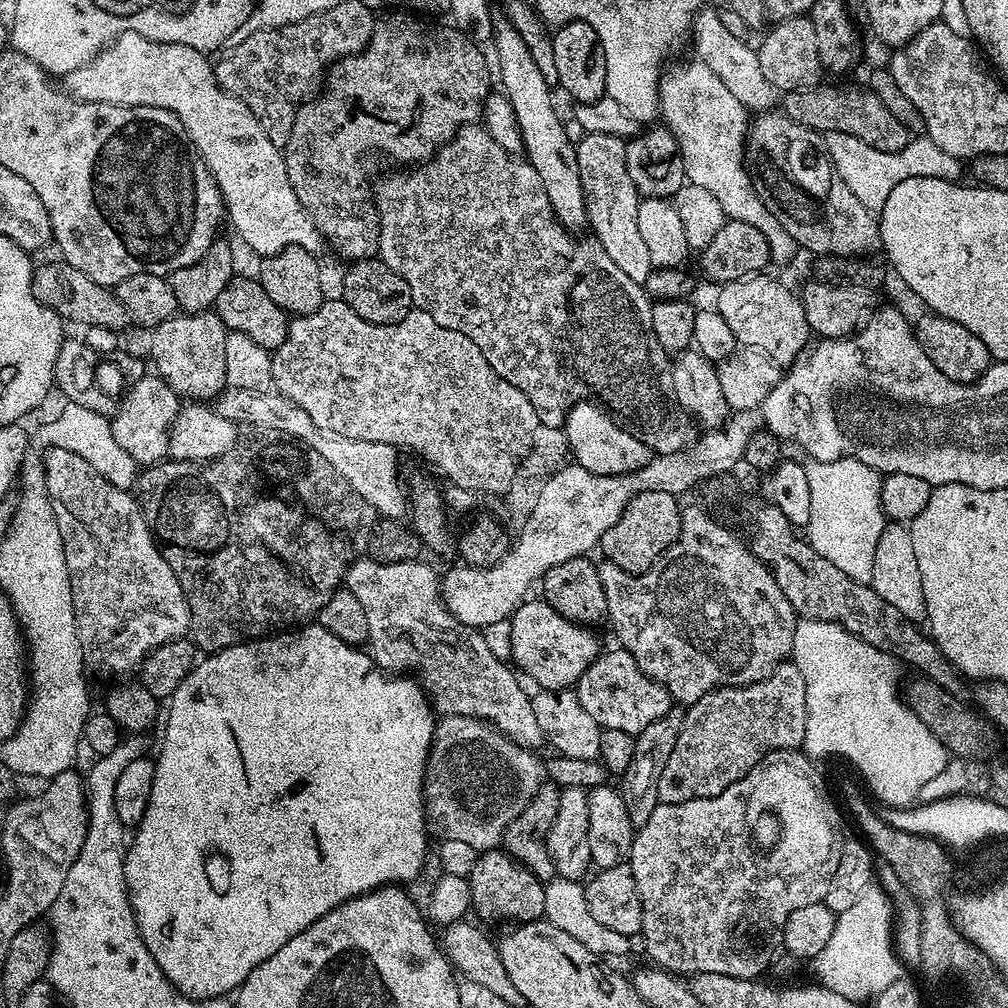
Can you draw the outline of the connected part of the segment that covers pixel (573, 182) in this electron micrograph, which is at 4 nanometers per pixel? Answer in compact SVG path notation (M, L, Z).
M497 19L496 29L492 32L492 40L496 43L496 56L504 60L504 88L502 95L512 102L514 116L520 127L520 137L524 143L523 155L529 164L538 170L538 178L542 178L542 186L546 186L546 194L550 198L550 206L565 228L577 230L588 223L588 211L584 208L584 191L582 178L577 176L578 158L576 144L566 134L564 124L558 113L552 109L553 89L545 84L542 70L534 66L534 58L521 43L522 34L514 30L510 21Z

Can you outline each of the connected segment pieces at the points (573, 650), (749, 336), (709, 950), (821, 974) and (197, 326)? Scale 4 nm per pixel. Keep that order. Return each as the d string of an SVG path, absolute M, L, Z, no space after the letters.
M543 598L525 599L523 604L516 607L516 611L510 617L510 625L512 629L508 632L508 644L512 647L511 663L525 677L529 676L537 685L537 689L546 692L563 692L571 689L582 678L582 674L594 663L596 657L602 651L602 645L591 636L587 627L570 622L566 618L562 618L562 614L558 614L558 610L554 610L554 606L550 606Z
M753 274L741 280L731 280L719 289L714 301L716 311L726 318L730 330L734 330L737 345L757 348L765 352L775 364L791 366L805 351L804 343L810 337L808 322L804 317L804 305L799 295L779 284L769 274Z
M783 748L777 752L766 754L760 763L755 764L746 775L738 782L734 782L726 790L722 790L722 794L718 794L714 798L694 798L690 802L678 802L677 804L659 804L654 810L654 814L650 814L650 819L645 824L635 829L632 837L632 850L628 853L626 860L632 866L632 873L634 874L634 886L638 886L638 898L642 902L642 926L640 932L644 935L644 952L653 960L657 969L673 974L679 974L681 977L687 978L690 976L697 976L698 974L730 974L730 978L746 978L753 980L753 973L757 972L758 964L757 957L754 955L752 948L756 948L756 940L752 940L752 936L748 936L748 932L772 932L772 928L776 928L776 924L784 924L786 918L790 918L790 914L794 914L794 910L798 910L801 906L814 906L821 903L826 898L826 890L830 890L830 878L834 878L834 870L838 870L838 858L842 858L842 846L846 839L845 833L840 833L840 827L843 826L844 820L840 817L840 812L836 809L836 804L832 801L832 796L828 793L828 788L824 785L824 776L812 764L813 761L809 759L803 751L793 750L790 748Z
M879 886L863 891L854 906L838 913L834 934L830 934L826 946L822 946L822 950L818 950L818 954L811 957L810 965L812 964L812 972L816 975L813 976L815 983L821 988L834 990L834 994L842 994L842 998L861 1002L867 1002L868 999L871 1001L886 991L891 984L897 984L902 979L902 965L896 949L893 948L893 923L893 907L887 893Z
M209 310L207 312L185 312L171 316L166 322L156 325L151 329L150 336L152 336L152 360L156 363L155 371L158 373L161 380L167 382L171 388L176 391L176 395L181 398L187 398L192 402L208 402L220 395L226 387L226 338L228 337L228 327L222 322L222 318L218 318L215 311Z

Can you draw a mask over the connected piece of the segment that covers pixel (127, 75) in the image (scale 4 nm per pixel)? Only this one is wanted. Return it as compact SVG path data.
M127 31L104 47L86 66L69 72L63 77L62 84L68 95L76 97L77 100L121 104L135 108L154 106L174 113L182 122L188 139L196 147L197 154L206 162L210 174L220 188L220 193L224 196L227 219L230 224L232 220L237 234L257 252L257 257L273 256L286 250L286 246L291 244L302 246L313 254L325 251L324 237L298 202L294 186L290 186L283 151L274 146L270 138L266 138L266 130L262 130L258 118L250 114L250 106L246 106L246 102L234 98L225 88L221 88L216 80L213 61L205 53L190 46L150 42L142 38L142 34Z

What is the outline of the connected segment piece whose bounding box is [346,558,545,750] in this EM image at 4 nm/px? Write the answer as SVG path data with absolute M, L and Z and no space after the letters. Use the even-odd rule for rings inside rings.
M357 558L348 566L346 586L354 598L362 602L368 623L368 640L372 644L370 655L377 668L384 669L388 674L417 672L412 674L418 677L419 683L426 689L437 713L484 720L488 724L494 724L502 735L521 744L523 748L539 749L539 744L543 745L545 738L542 726L538 726L538 717L534 715L532 696L524 693L524 688L520 685L521 677L496 657L495 650L484 641L483 631L466 626L454 618L454 614L450 614L440 595L441 577L438 572L436 576L435 570L424 563L411 560L383 564L371 558Z

